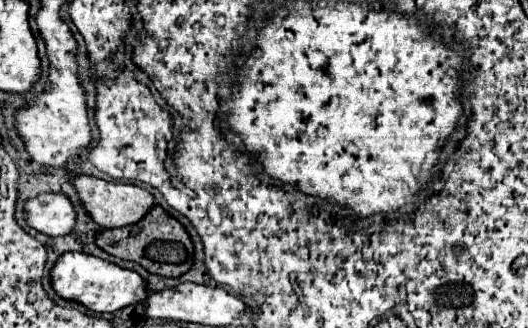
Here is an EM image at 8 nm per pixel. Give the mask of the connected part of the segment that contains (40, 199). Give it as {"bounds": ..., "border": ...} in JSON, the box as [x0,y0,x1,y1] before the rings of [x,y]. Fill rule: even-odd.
{"bounds":[25,194,77,236],"border":[[[41,194],[25,204],[27,224],[47,236],[71,234],[77,224],[77,212],[65,194]]]}

